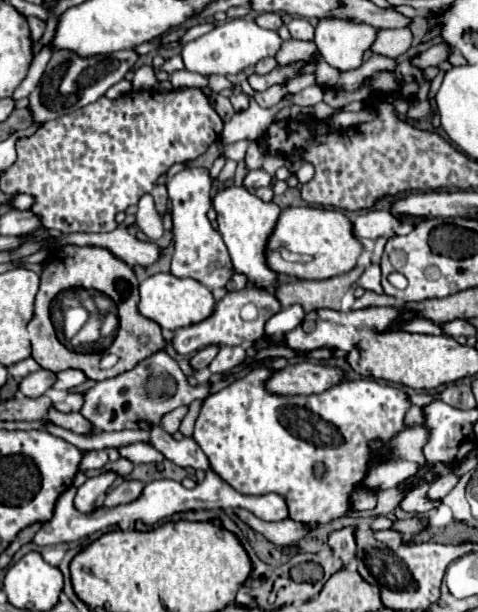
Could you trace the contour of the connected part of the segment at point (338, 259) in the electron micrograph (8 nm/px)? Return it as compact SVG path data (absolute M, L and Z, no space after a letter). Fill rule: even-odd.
M288 207L282 209L276 227L266 243L266 263L272 271L288 273L296 279L330 279L354 269L360 251L362 245L350 233L350 221L344 213L320 207ZM278 247L286 247L292 253L308 255L312 259L306 263L288 263L276 253Z

